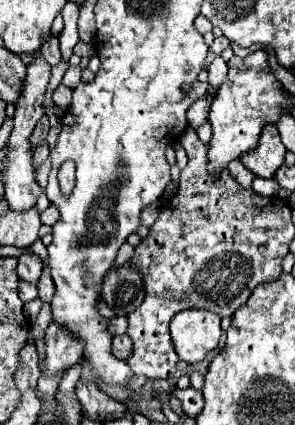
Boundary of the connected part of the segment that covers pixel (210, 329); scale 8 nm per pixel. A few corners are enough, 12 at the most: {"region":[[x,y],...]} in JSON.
{"region":[[206,309],[172,317],[182,361],[198,363],[220,341],[220,317]]}

